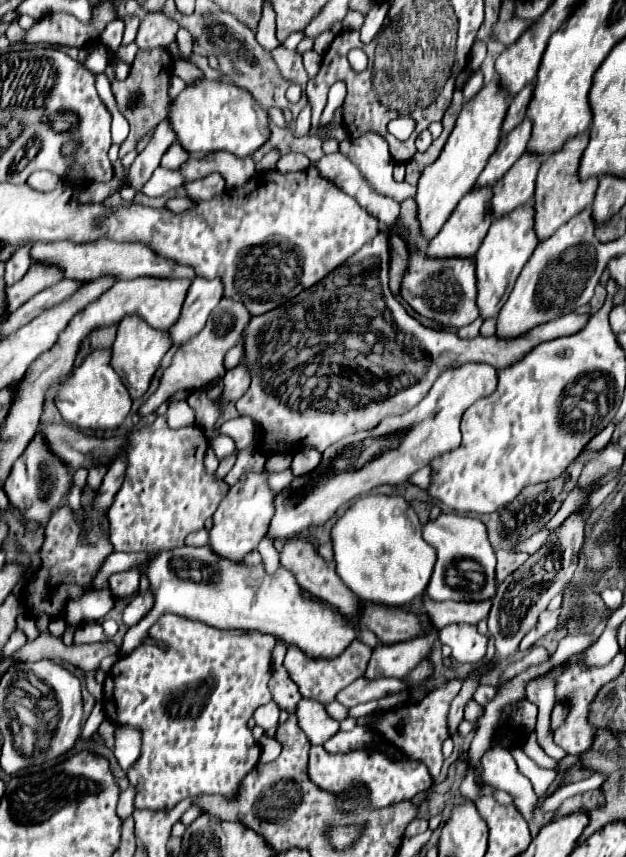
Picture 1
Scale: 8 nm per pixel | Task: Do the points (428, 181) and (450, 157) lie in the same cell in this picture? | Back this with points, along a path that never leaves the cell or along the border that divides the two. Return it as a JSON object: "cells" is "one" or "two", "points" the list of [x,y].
{"cells":"one","points":[[438,169]]}

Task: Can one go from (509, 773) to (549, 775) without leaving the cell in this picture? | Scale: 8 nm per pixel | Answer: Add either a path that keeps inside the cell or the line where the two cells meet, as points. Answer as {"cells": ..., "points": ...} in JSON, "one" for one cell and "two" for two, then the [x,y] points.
{"cells":"two","points":[[510,747],[511,754],[515,762],[517,762],[520,773],[529,778],[533,785],[533,790],[538,794],[538,797]]}

